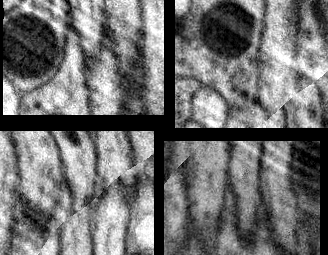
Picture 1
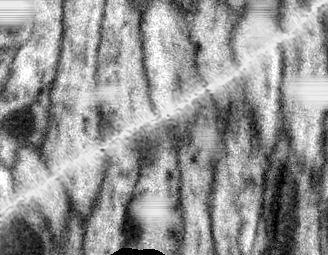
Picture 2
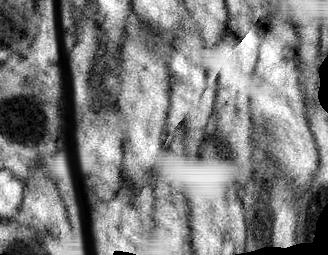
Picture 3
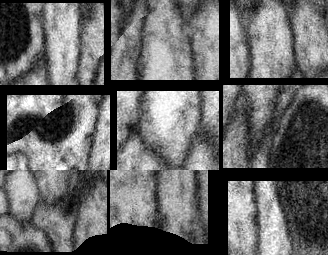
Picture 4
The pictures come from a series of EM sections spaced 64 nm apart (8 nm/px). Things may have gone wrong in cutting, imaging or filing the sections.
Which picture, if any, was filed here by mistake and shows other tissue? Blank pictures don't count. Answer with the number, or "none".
none

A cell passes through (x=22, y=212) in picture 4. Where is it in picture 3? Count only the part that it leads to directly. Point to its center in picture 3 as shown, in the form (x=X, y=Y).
(x=1, y=194)

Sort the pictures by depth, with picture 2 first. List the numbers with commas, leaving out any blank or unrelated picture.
2, 3, 1, 4

